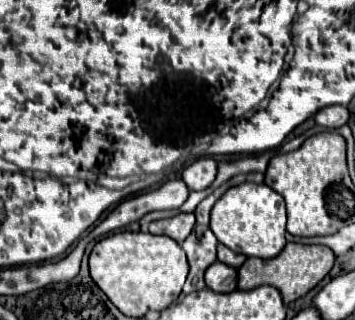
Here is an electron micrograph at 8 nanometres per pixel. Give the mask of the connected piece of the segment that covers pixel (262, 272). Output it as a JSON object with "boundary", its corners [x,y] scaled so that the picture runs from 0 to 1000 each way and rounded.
{"boundary":[[[806,759],[800,784],[772,809],[727,809],[699,803],[687,828],[670,841],[670,903],[699,909],[732,891],[766,891],[789,909],[800,947],[823,947],[856,928],[873,903],[885,903],[935,841],[946,797],[924,784],[913,766],[851,766],[851,759]]]}

